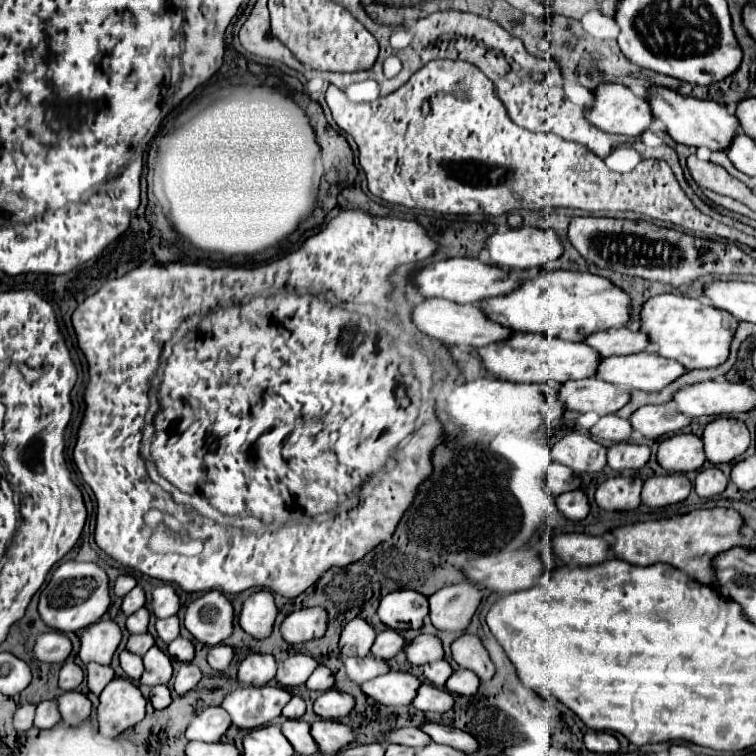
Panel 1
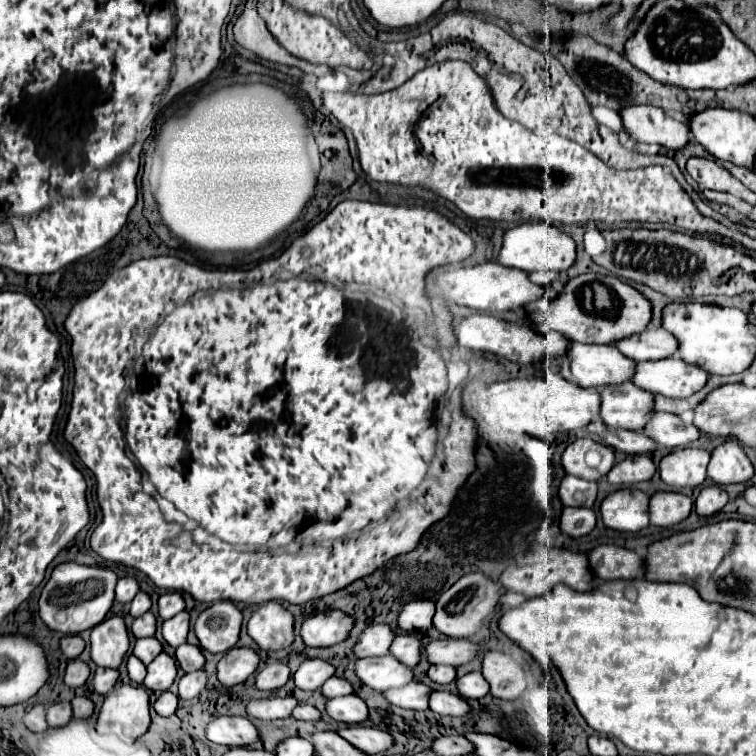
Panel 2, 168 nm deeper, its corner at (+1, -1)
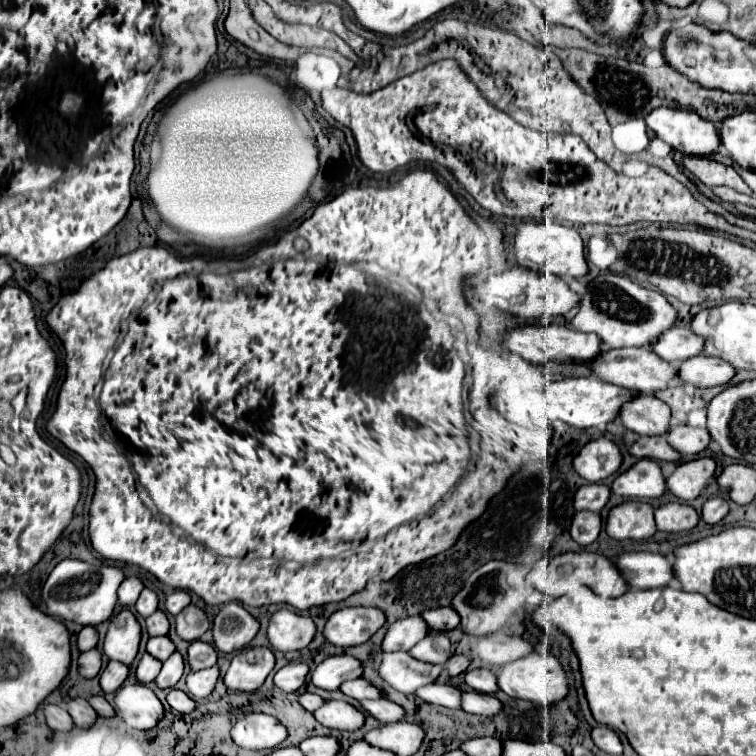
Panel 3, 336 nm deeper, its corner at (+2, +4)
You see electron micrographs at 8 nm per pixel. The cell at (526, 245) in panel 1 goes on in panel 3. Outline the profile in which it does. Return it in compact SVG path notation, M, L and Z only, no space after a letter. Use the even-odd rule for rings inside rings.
M528 220L522 222L516 230L516 262L522 268L534 268L546 274L570 274L572 278L584 276L588 272L588 264L584 260L584 244L580 234L574 228L556 224L556 222L544 222L544 220Z

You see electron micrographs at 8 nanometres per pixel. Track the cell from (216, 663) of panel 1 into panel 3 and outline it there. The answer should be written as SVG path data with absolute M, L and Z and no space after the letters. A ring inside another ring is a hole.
M246 646L238 654L234 654L222 680L230 690L254 692L256 688L262 686L264 678L270 674L272 668L274 668L274 654L270 648Z

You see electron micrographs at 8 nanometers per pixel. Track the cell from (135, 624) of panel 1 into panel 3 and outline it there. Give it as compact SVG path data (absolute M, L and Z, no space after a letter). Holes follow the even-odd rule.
M156 610L148 618L144 618L144 626L146 626L146 632L150 636L166 636L168 628L170 628L170 622L168 622L168 618L166 618L164 612Z

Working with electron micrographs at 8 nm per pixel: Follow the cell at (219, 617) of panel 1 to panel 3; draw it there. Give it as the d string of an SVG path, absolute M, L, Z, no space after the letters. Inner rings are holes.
M236 602L224 604L212 618L212 644L220 652L236 652L244 648L256 632L258 622Z

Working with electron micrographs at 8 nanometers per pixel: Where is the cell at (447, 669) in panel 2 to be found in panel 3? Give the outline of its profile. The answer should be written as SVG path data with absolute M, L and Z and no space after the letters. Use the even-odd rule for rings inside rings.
M452 656L446 662L446 674L448 676L458 676L458 674L462 674L468 668L468 664L470 664L470 660L466 656Z

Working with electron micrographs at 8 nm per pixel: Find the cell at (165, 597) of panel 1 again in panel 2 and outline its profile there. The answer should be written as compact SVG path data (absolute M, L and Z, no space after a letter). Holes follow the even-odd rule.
M177 591L165 593L159 597L159 615L161 619L171 619L185 609L185 601Z

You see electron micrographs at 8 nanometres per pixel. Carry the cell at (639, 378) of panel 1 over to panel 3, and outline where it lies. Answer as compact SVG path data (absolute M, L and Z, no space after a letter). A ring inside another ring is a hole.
M692 356L684 362L680 362L676 380L682 384L694 386L694 388L710 388L710 386L728 384L734 374L736 374L736 370L720 358Z

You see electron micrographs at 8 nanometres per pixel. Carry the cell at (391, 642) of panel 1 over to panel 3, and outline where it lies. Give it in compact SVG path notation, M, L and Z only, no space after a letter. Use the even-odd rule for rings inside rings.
M430 632L418 644L414 644L408 654L420 662L444 664L450 658L450 640L442 632Z

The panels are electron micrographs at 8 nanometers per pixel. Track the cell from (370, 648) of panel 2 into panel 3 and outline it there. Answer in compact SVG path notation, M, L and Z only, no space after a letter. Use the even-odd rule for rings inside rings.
M410 616L396 620L394 624L386 626L386 634L382 638L380 650L382 652L396 652L396 650L410 650L420 638L428 634L428 626L424 626L420 616Z

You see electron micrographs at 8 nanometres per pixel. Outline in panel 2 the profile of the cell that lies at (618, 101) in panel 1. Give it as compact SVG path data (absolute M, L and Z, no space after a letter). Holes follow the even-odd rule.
M653 105L627 107L621 111L623 131L635 141L659 143L671 151L679 151L693 143L689 123L677 121Z

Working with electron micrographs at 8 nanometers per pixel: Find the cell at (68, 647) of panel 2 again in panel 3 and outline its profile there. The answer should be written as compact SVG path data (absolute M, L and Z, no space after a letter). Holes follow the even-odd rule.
M84 626L80 632L78 632L78 638L76 638L76 646L80 652L86 652L90 648L94 648L98 642L98 634L92 626Z

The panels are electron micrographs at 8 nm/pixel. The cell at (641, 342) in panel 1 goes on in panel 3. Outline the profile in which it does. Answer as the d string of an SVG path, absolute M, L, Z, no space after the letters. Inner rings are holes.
M674 326L660 334L656 342L652 342L650 350L658 354L666 362L682 362L684 358L698 356L702 352L702 338L696 338L688 328L684 326Z

